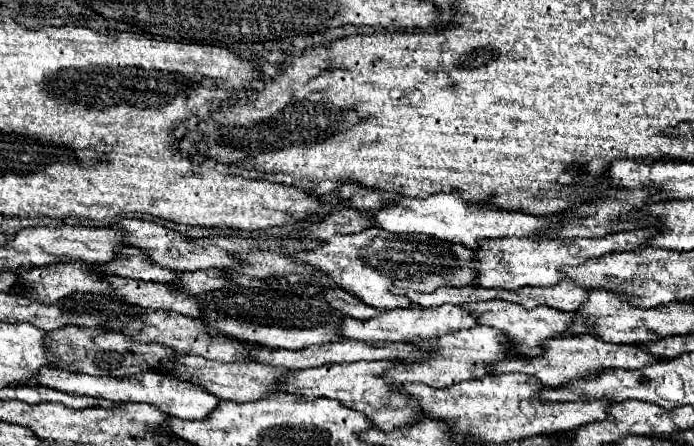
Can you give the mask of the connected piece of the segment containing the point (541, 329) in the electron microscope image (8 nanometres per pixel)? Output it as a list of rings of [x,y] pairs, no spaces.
[[[489,301],[489,303],[469,303],[463,305],[467,309],[471,309],[473,313],[477,313],[479,323],[481,325],[491,325],[497,327],[499,331],[507,333],[507,337],[511,337],[511,341],[519,341],[519,353],[523,353],[525,357],[537,357],[543,355],[545,351],[545,341],[557,337],[557,335],[565,335],[573,323],[575,313],[567,313],[567,311],[559,311],[559,309],[551,309],[547,305],[539,305],[535,309],[525,309],[517,303],[509,303],[509,301]]]

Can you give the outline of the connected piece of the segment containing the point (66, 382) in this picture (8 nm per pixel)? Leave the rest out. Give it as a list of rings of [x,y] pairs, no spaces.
[[[47,369],[43,373],[43,381],[39,385],[59,389],[71,395],[89,395],[89,397],[103,397],[119,403],[151,403],[163,409],[165,413],[171,413],[179,419],[191,419],[201,421],[203,417],[209,417],[215,407],[221,403],[219,397],[205,391],[199,385],[191,385],[189,381],[175,381],[175,377],[169,377],[165,373],[139,373],[131,377],[91,377],[83,373],[59,373],[59,369]]]

